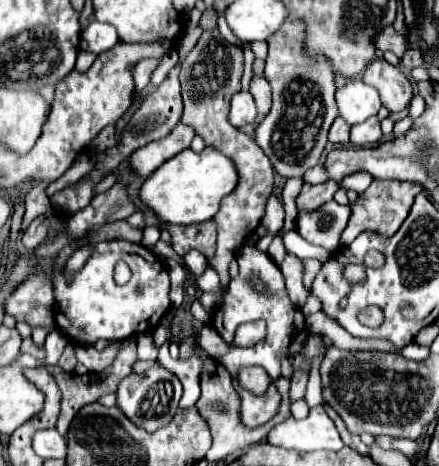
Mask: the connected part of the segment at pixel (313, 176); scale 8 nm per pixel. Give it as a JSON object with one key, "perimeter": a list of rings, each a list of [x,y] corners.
{"perimeter":[[[319,164],[311,170],[307,170],[307,174],[303,174],[303,182],[307,182],[307,184],[319,184],[325,180],[327,180],[327,174],[323,174],[323,166],[319,166]]]}

